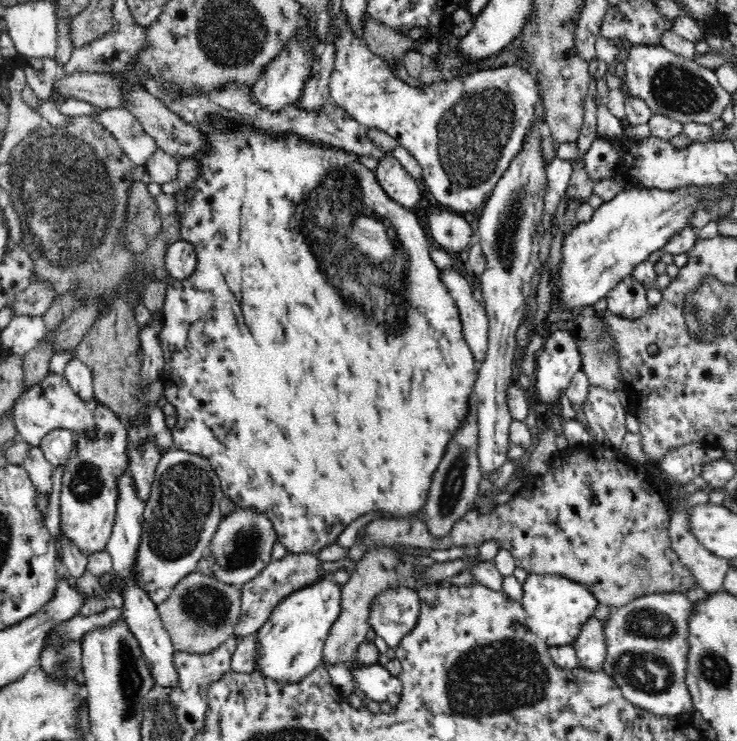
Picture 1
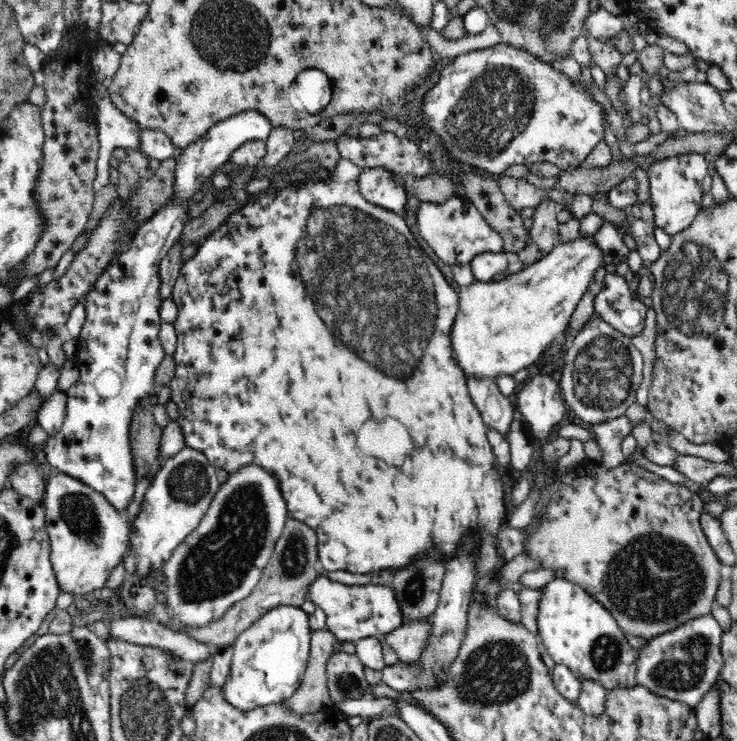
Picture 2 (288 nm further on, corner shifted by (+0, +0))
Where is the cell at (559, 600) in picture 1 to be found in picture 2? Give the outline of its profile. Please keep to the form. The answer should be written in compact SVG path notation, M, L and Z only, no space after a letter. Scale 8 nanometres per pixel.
M564 578L550 580L540 592L536 630L546 654L550 654L556 664L566 664L572 668L580 680L600 680L608 690L616 686L636 686L634 646L630 646L624 638L624 630L612 612L608 612L608 608L592 594L588 594L582 586Z

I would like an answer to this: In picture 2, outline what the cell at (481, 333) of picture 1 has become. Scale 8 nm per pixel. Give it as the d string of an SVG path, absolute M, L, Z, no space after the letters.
M468 376L468 388L470 396L482 412L482 420L486 422L488 430L508 436L510 424L516 416L516 400L514 396L506 396L500 388L494 376Z

